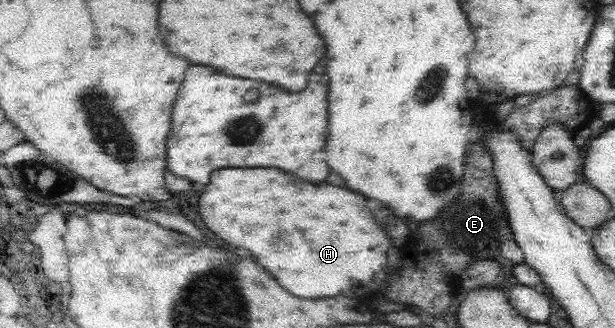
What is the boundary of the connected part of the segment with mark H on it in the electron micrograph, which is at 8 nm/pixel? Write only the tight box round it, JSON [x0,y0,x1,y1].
[198,169,390,299]

